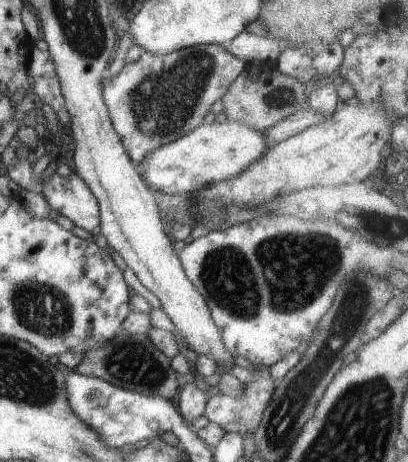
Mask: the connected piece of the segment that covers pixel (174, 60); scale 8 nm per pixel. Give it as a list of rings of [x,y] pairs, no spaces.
[[[199,43],[164,55],[143,51],[137,60],[125,63],[117,76],[110,78],[105,73],[101,81],[102,99],[112,127],[120,136],[130,159],[135,164],[139,164],[149,151],[162,144],[177,140],[201,124],[211,104],[227,92],[233,79],[243,70],[243,66],[245,63],[227,52],[223,45]]]

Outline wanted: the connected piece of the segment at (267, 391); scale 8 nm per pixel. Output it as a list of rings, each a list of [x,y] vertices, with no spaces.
[[[249,369],[249,371],[253,373],[254,380],[244,385],[243,392],[238,397],[218,394],[208,397],[205,403],[202,415],[207,418],[208,422],[214,422],[217,426],[220,426],[225,433],[234,432],[241,436],[245,432],[252,433],[259,424],[263,409],[272,395],[275,384],[271,377],[262,378],[257,370]]]

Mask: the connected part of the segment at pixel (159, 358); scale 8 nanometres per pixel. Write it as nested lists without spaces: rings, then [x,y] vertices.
[[[119,327],[115,336],[103,346],[84,352],[83,360],[73,368],[73,371],[100,378],[117,388],[171,401],[177,392],[177,373],[171,369],[169,362],[170,358],[155,348],[146,334],[128,334]]]

